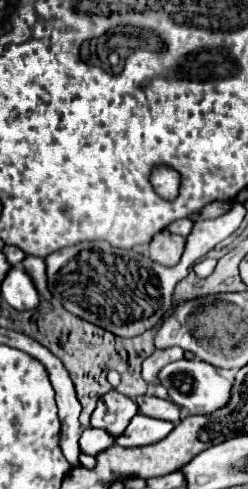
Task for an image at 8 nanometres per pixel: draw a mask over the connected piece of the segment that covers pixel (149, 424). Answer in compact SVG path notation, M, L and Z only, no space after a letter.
M138 413L132 417L130 425L116 439L116 443L122 447L144 447L144 445L162 441L172 429L174 429L174 423L170 421L152 419L152 417L144 417L142 413Z

